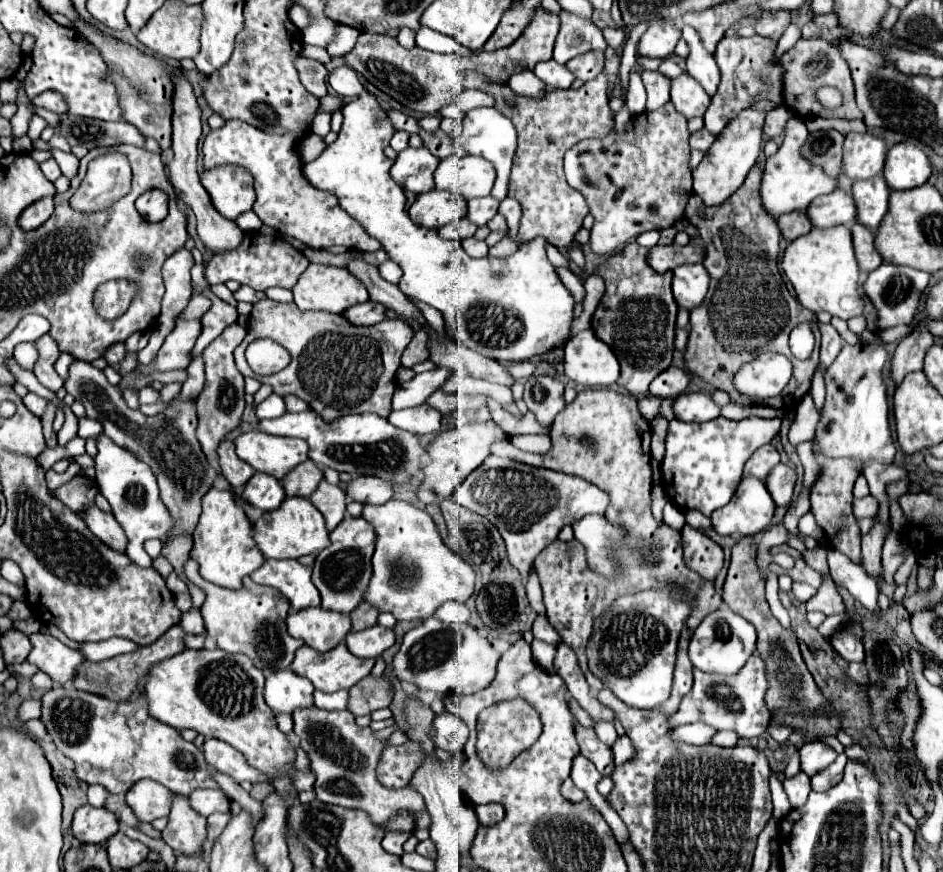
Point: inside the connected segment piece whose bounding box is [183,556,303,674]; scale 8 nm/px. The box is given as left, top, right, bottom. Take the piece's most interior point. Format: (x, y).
(251, 620)

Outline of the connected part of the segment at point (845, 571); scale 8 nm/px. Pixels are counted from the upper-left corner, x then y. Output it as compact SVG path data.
M827 546L827 562L829 562L829 570L831 576L837 584L843 584L849 594L861 602L863 608L877 612L877 584L871 576L867 576L867 572L863 570L861 564L851 562L849 558L845 558L845 554L841 554L839 550L833 550L831 546Z

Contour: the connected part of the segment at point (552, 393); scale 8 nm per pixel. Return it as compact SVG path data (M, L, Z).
M531 376L525 382L523 400L529 412L533 412L537 422L545 428L551 428L555 416L567 406L563 398L563 384L549 376Z

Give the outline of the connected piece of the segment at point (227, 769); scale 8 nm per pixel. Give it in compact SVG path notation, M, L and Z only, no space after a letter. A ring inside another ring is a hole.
M205 740L203 744L203 756L207 760L207 764L211 768L215 768L221 774L231 776L237 784L241 784L243 780L249 782L269 782L271 778L267 774L261 774L259 770L253 770L247 762L245 756L237 750L233 750L233 746L229 746L227 742L221 740Z

